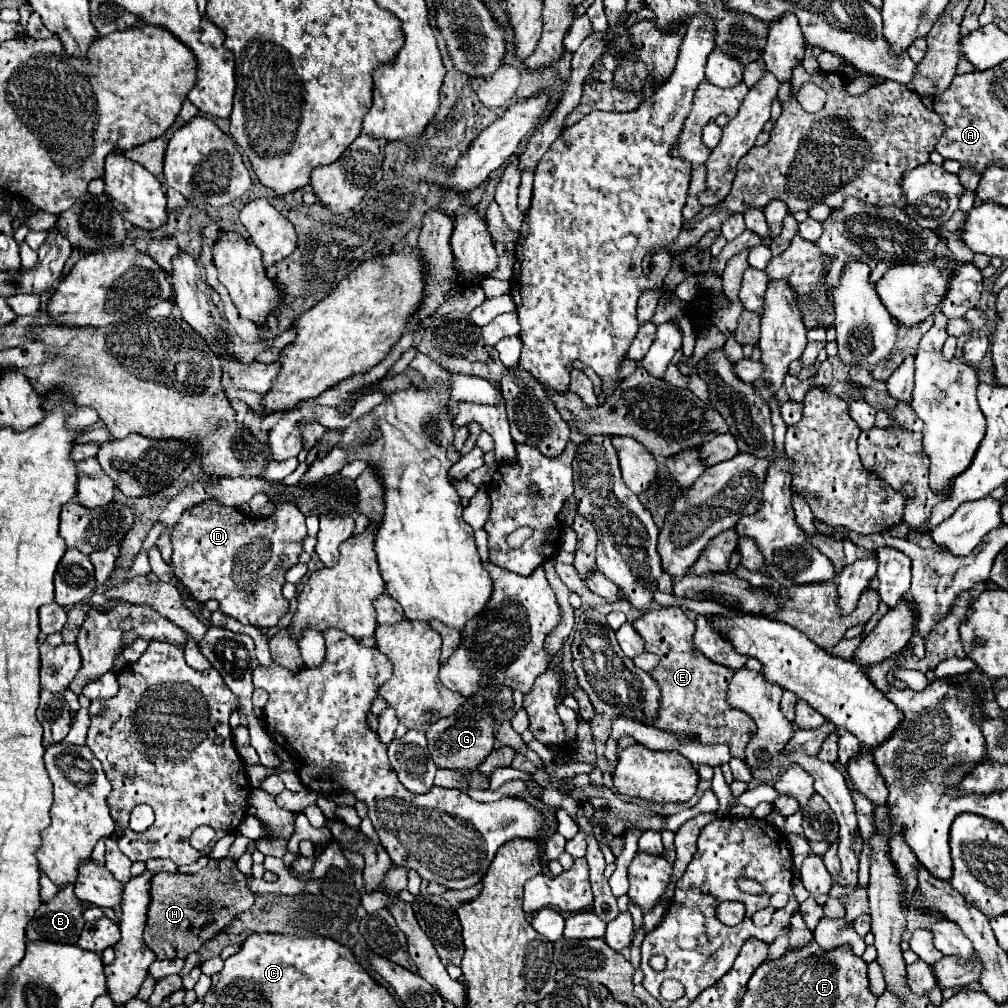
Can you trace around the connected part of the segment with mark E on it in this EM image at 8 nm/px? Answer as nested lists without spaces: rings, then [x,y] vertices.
[[[672,606],[650,610],[632,626],[644,638],[646,652],[660,656],[658,668],[650,672],[662,690],[660,718],[654,722],[654,726],[680,736],[694,736],[702,744],[726,744],[730,746],[732,756],[744,760],[744,748],[756,734],[756,724],[752,716],[726,704],[726,692],[734,670],[714,664],[712,660],[706,660],[706,656],[698,656],[698,650],[694,648],[696,624],[684,614],[682,608]]]

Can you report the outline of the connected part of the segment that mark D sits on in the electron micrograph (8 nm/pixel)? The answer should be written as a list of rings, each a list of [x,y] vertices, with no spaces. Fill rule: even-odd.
[[[216,502],[198,504],[190,510],[186,510],[178,524],[174,524],[172,532],[172,566],[174,574],[190,594],[200,600],[218,600],[220,610],[242,624],[254,624],[256,628],[268,630],[278,624],[278,620],[288,612],[288,600],[282,596],[284,586],[284,574],[298,562],[298,554],[302,552],[302,540],[306,536],[306,524],[304,514],[294,502],[274,502],[276,510],[272,516],[256,520],[248,514],[242,514],[236,508],[220,506]]]

